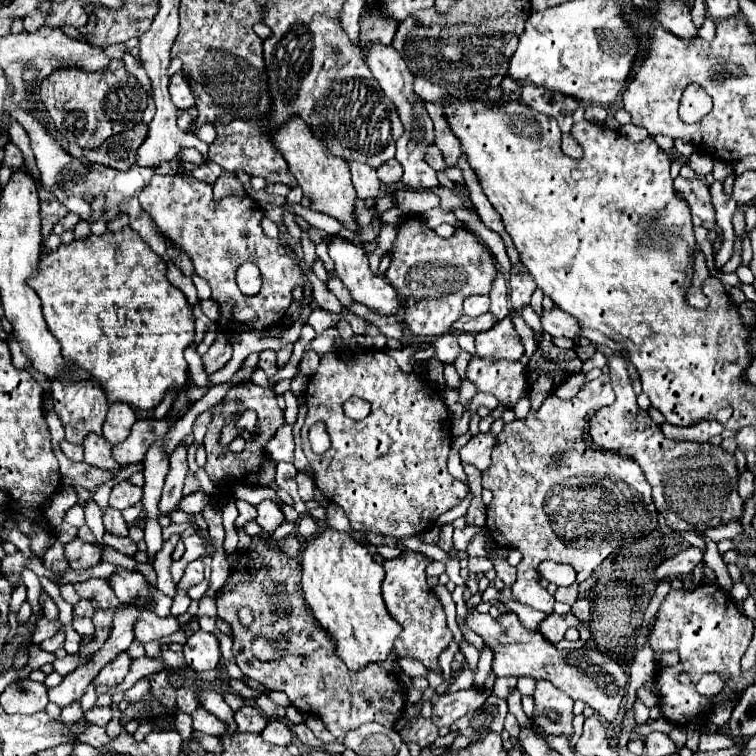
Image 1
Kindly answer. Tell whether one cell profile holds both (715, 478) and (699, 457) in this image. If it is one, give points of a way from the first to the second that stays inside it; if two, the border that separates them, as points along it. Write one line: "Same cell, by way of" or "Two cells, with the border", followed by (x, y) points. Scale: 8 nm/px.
Same cell, by way of (703, 470)

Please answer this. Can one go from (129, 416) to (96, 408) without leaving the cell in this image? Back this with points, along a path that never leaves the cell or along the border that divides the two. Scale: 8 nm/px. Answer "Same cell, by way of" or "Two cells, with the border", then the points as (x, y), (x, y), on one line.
Two cells, with the border (102, 436), (102, 428), (110, 404)

